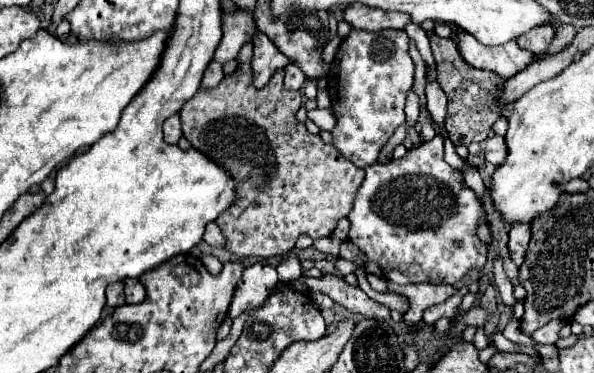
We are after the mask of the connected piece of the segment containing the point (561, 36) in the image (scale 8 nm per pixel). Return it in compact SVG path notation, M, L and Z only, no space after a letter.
M560 25L560 29L556 31L556 35L554 35L554 39L552 39L550 47L548 47L548 55L554 55L554 53L562 51L574 39L574 33L576 31L574 31L572 25Z

